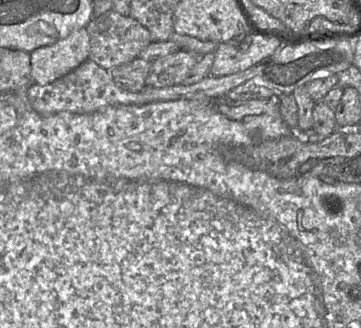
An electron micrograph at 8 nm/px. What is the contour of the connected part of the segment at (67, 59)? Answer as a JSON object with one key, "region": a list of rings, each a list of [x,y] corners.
{"region":[[[86,27],[30,53],[31,79],[45,85],[65,76],[89,59],[90,38]]]}

